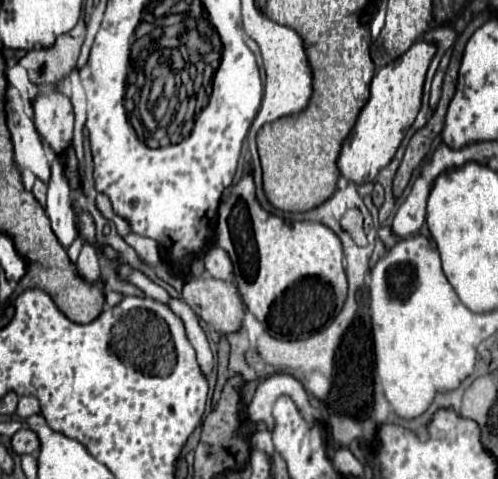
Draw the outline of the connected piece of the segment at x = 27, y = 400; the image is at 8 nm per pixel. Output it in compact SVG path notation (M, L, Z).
M22 396L18 400L18 408L16 408L16 414L20 418L28 418L32 414L40 414L40 402L34 398L34 396Z

